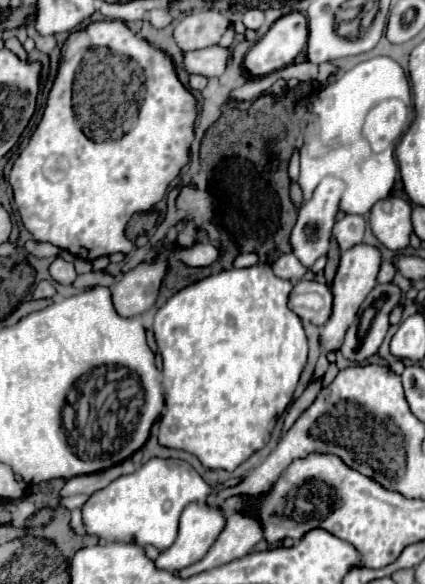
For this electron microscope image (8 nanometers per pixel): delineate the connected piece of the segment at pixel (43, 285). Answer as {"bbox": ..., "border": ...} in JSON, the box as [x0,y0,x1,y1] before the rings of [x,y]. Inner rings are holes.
{"bbox":[32,281,56,299],"border":[[[38,281],[38,283],[34,285],[34,291],[32,291],[32,297],[34,297],[34,299],[44,299],[44,297],[52,299],[54,295],[56,295],[56,289],[54,289],[52,283],[48,283],[48,281]]]}

